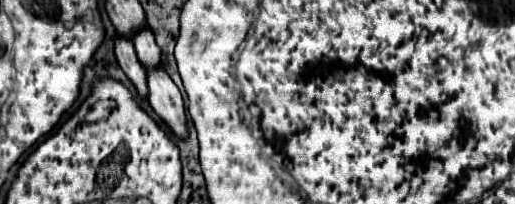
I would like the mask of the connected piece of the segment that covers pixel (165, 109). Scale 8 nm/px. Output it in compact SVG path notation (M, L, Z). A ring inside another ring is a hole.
M164 68L148 70L148 90L150 90L148 102L152 110L162 118L162 122L170 128L176 140L186 140L188 126L184 114L184 100Z

